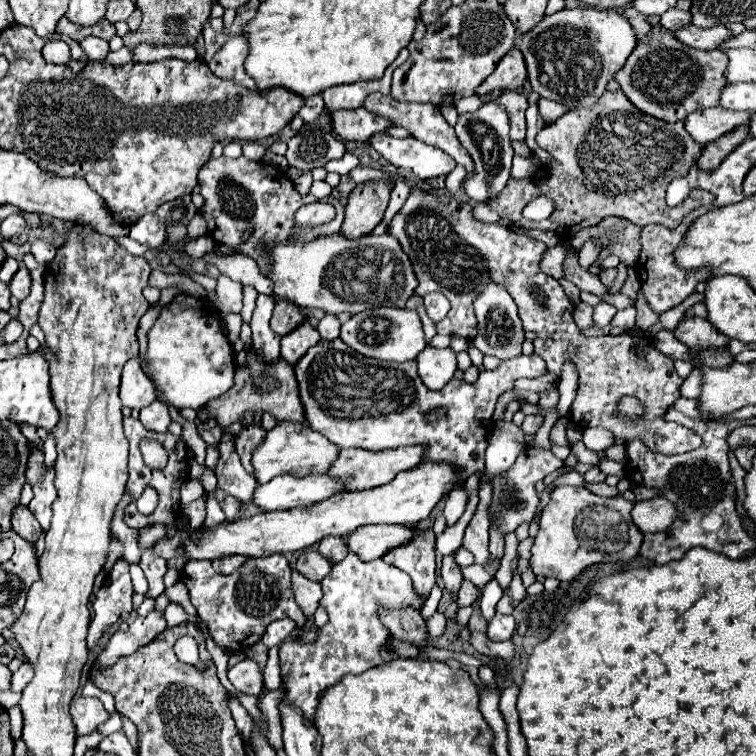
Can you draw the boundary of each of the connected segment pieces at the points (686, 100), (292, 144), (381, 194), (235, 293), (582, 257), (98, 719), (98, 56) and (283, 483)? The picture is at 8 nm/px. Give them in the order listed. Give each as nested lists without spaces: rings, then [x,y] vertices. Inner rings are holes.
[[[655,24],[655,26],[651,26],[649,34],[639,40],[639,44],[631,52],[627,64],[615,74],[615,80],[619,82],[623,94],[629,98],[629,102],[635,104],[643,114],[649,114],[649,116],[665,120],[665,122],[677,122],[677,120],[685,120],[697,108],[717,106],[719,96],[727,84],[727,80],[723,76],[725,64],[727,64],[727,56],[723,50],[707,52],[707,50],[697,50],[697,48],[685,46],[683,42],[677,42],[677,38],[673,38],[671,30],[665,30],[661,24]]]
[[[305,124],[287,142],[287,162],[291,168],[301,172],[311,172],[313,168],[323,168],[329,160],[337,160],[345,154],[345,142],[319,126]]]
[[[369,180],[365,184],[357,184],[345,206],[341,234],[347,238],[359,238],[373,232],[373,228],[381,222],[381,214],[385,214],[393,186],[395,184],[391,180]]]
[[[221,274],[217,278],[215,302],[213,302],[219,308],[219,312],[221,314],[239,314],[241,312],[241,298],[243,298],[243,286]]]
[[[587,242],[587,244],[579,250],[579,266],[581,266],[583,270],[587,270],[587,268],[597,260],[597,256],[599,256],[597,246],[595,246],[593,242]]]
[[[75,696],[71,700],[71,718],[77,734],[81,736],[81,734],[93,732],[99,724],[103,724],[109,718],[109,714],[105,712],[103,704],[97,698]]]
[[[87,36],[85,40],[81,40],[81,48],[91,60],[105,60],[109,54],[109,42],[95,36]]]
[[[281,474],[267,484],[259,484],[253,494],[253,504],[265,512],[269,510],[291,510],[297,506],[309,506],[331,498],[341,492],[341,480],[329,478],[325,474],[311,474],[305,478],[295,478]]]

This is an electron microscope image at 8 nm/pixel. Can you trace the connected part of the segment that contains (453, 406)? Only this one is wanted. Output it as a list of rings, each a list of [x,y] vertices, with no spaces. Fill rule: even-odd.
[[[341,338],[331,342],[319,340],[295,366],[307,424],[313,430],[327,436],[339,448],[379,452],[421,444],[427,448],[423,462],[447,462],[459,468],[461,480],[455,488],[461,488],[471,474],[479,474],[481,480],[487,476],[485,450],[489,422],[499,396],[511,392],[515,380],[537,378],[545,372],[545,362],[537,354],[517,356],[501,362],[495,370],[483,370],[475,384],[453,378],[443,390],[431,392],[421,382],[415,360],[397,364],[365,358]],[[439,408],[445,410],[445,416],[429,422],[425,416]]]

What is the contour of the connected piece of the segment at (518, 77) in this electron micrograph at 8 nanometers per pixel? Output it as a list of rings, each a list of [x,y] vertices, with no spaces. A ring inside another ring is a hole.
[[[513,46],[513,50],[509,50],[509,54],[501,58],[497,70],[481,84],[481,88],[477,88],[477,94],[489,96],[501,90],[517,90],[525,84],[525,80],[527,80],[527,70],[523,54],[519,48]]]

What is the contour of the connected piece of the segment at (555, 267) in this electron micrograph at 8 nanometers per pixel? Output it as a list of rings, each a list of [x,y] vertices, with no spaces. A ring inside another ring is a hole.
[[[563,246],[547,248],[541,258],[541,272],[549,274],[551,278],[563,278],[563,260],[567,256],[567,250]]]

